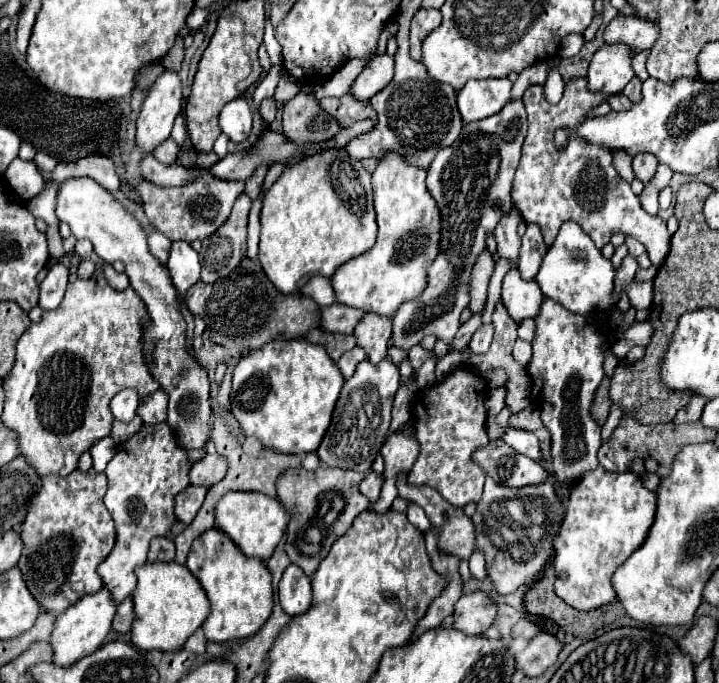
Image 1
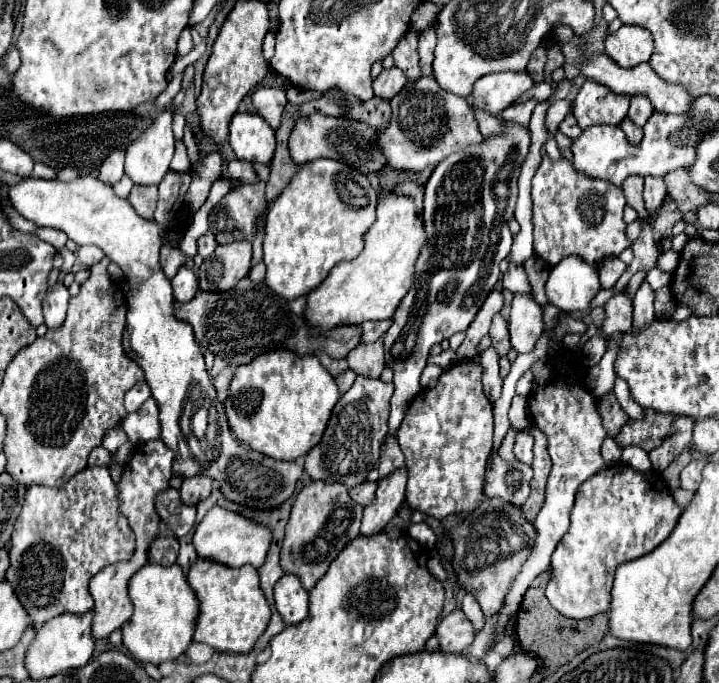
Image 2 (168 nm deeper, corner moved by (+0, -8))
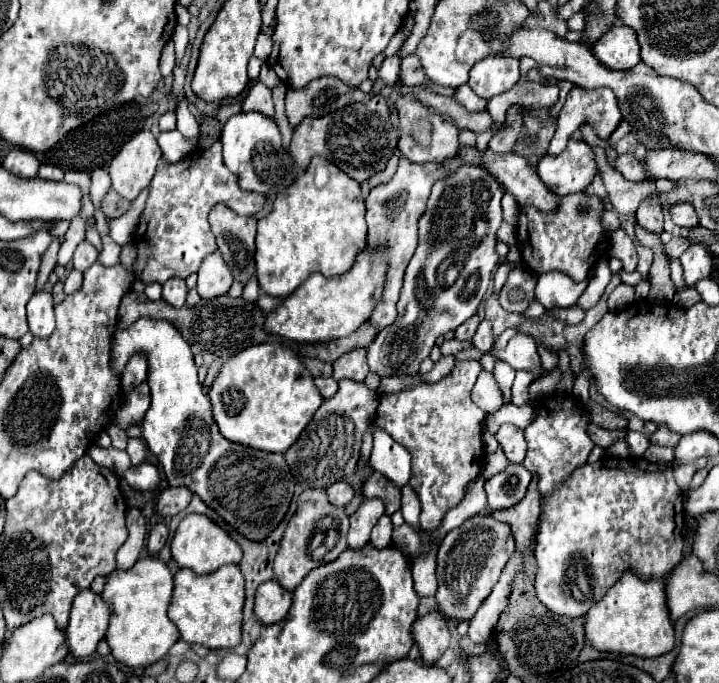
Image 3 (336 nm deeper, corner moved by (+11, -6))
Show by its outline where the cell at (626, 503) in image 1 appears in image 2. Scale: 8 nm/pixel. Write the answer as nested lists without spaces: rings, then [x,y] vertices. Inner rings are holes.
[[[627,463],[607,465],[601,473],[593,475],[577,489],[575,507],[571,511],[571,527],[551,557],[553,575],[547,585],[549,603],[569,619],[589,619],[597,613],[609,611],[611,605],[609,593],[613,587],[615,569],[621,563],[643,557],[651,553],[657,545],[661,545],[675,529],[679,515],[681,507],[675,505],[661,473],[639,473]]]

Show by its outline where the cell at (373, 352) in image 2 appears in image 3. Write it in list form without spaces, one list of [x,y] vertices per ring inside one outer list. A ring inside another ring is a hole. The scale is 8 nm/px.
[[[364,347],[352,349],[332,363],[332,377],[336,381],[340,381],[344,377],[352,379],[352,381],[364,381],[366,375],[368,375],[368,363],[366,363]]]

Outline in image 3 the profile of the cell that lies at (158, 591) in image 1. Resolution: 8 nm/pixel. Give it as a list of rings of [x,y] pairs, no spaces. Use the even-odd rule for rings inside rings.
[[[142,557],[134,567],[108,575],[100,597],[110,605],[110,625],[106,641],[114,659],[126,667],[148,667],[168,655],[168,649],[178,641],[178,629],[168,619],[166,611],[172,599],[172,573],[158,557]]]

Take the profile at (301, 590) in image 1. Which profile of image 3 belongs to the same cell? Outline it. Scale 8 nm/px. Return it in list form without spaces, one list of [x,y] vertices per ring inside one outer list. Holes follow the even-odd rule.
[[[276,581],[262,583],[256,589],[256,599],[254,599],[254,615],[262,625],[274,625],[288,615],[292,607],[292,593],[284,591]]]

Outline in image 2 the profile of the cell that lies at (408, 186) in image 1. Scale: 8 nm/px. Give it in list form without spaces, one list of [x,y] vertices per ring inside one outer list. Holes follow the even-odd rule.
[[[383,189],[379,193],[379,201],[377,201],[377,219],[371,225],[371,229],[365,233],[363,253],[353,261],[339,263],[329,273],[329,277],[317,289],[313,289],[309,293],[305,319],[311,325],[331,329],[331,327],[337,327],[337,325],[359,325],[359,323],[369,321],[369,319],[375,321],[375,319],[393,317],[401,299],[405,297],[405,293],[409,293],[409,289],[413,285],[415,261],[419,259],[419,253],[423,251],[423,245],[427,243],[425,239],[427,239],[427,235],[425,235],[423,217],[417,213],[415,201],[411,201],[411,197],[407,197],[407,195],[395,193],[395,189]]]

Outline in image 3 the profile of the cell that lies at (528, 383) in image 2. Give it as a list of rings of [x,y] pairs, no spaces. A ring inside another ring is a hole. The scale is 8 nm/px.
[[[516,333],[510,341],[506,349],[492,353],[496,359],[502,359],[506,363],[510,363],[514,369],[520,371],[530,371],[536,377],[542,375],[544,367],[538,355],[538,347],[536,341],[530,335],[524,333]]]

